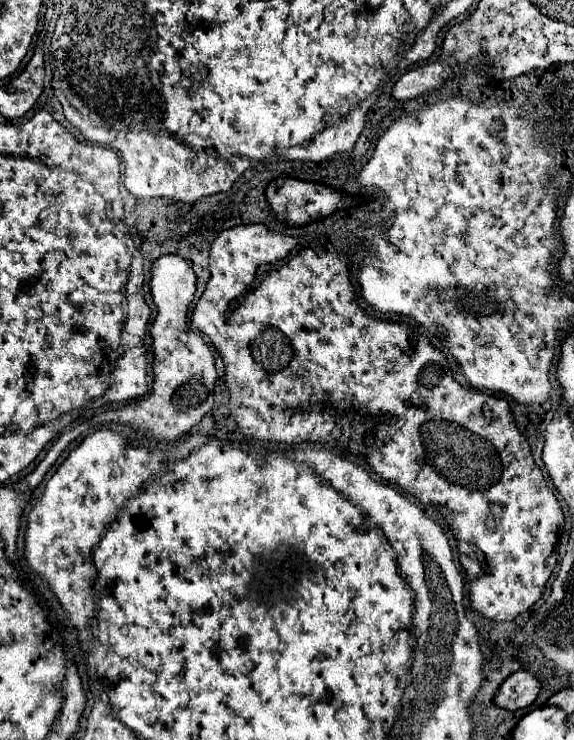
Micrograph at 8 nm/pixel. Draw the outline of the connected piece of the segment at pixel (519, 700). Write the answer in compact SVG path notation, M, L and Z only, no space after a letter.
M529 671L513 673L497 691L495 703L503 709L517 711L529 707L541 691L541 681Z

